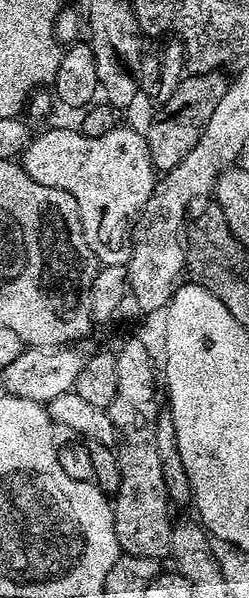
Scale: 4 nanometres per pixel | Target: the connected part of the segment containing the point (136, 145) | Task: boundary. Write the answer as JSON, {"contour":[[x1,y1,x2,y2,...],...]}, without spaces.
{"contour":[[120,125,102,137,85,137,77,129,51,127,32,138,21,162,33,181,65,189,77,201,85,241,104,268,122,267,130,261,131,231,157,186,157,172,142,130]]}

